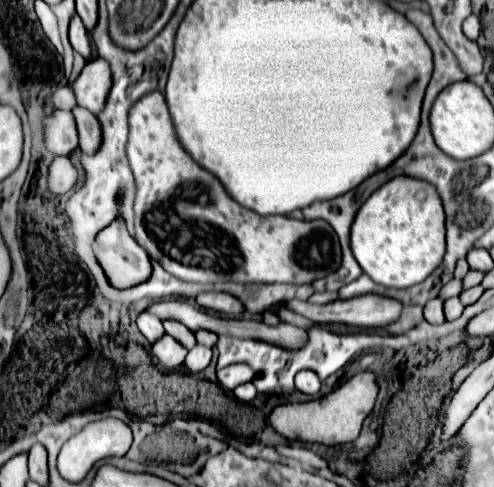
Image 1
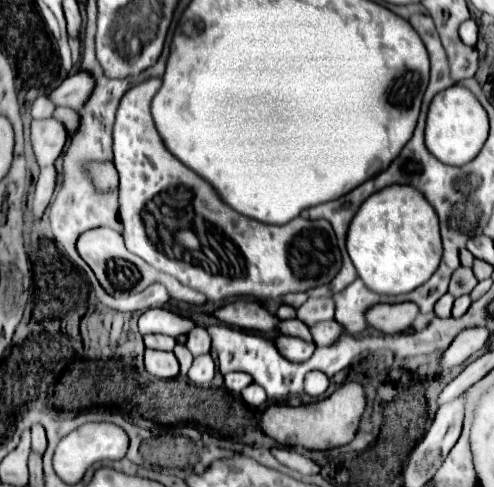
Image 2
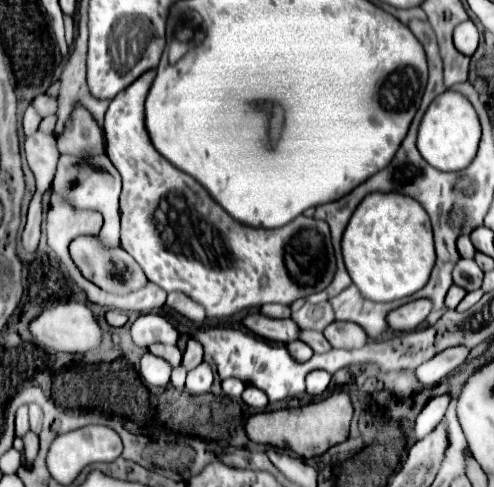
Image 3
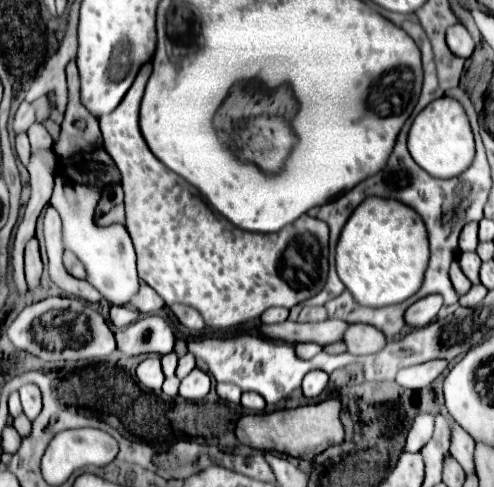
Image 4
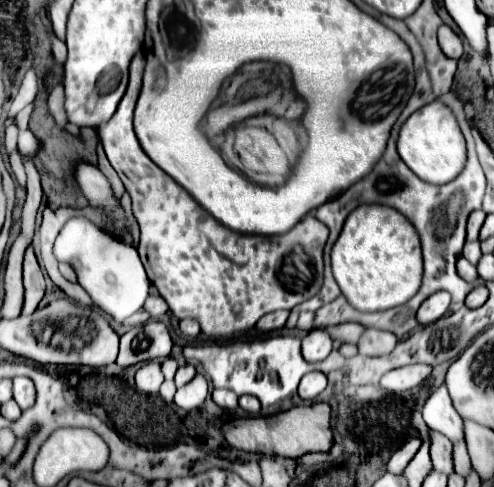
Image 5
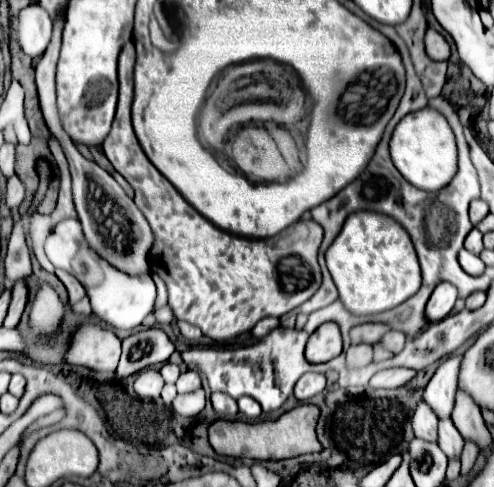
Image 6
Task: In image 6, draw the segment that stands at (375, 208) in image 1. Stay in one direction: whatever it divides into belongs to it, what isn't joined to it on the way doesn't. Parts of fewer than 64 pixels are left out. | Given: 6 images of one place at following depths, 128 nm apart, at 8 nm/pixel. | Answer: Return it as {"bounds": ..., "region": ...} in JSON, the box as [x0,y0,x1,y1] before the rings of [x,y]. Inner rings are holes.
{"bounds":[326,212,420,316],"region":[[[354,212],[326,252],[326,266],[344,308],[358,316],[396,308],[420,288],[420,264],[408,232],[392,218],[376,212]]]}

